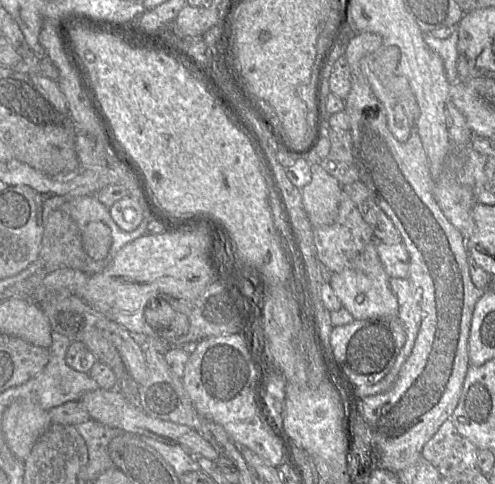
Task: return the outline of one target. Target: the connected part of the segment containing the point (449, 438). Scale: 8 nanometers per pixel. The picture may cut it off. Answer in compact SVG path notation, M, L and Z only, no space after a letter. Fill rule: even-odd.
M451 417L445 420L437 432L425 443L421 450L421 457L435 467L450 454L455 442L461 438Z

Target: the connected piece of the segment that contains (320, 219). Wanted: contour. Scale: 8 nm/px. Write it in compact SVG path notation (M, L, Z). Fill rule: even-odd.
M311 161L310 171L310 182L301 189L303 208L313 228L331 225L337 217L342 185L321 167L319 161Z

